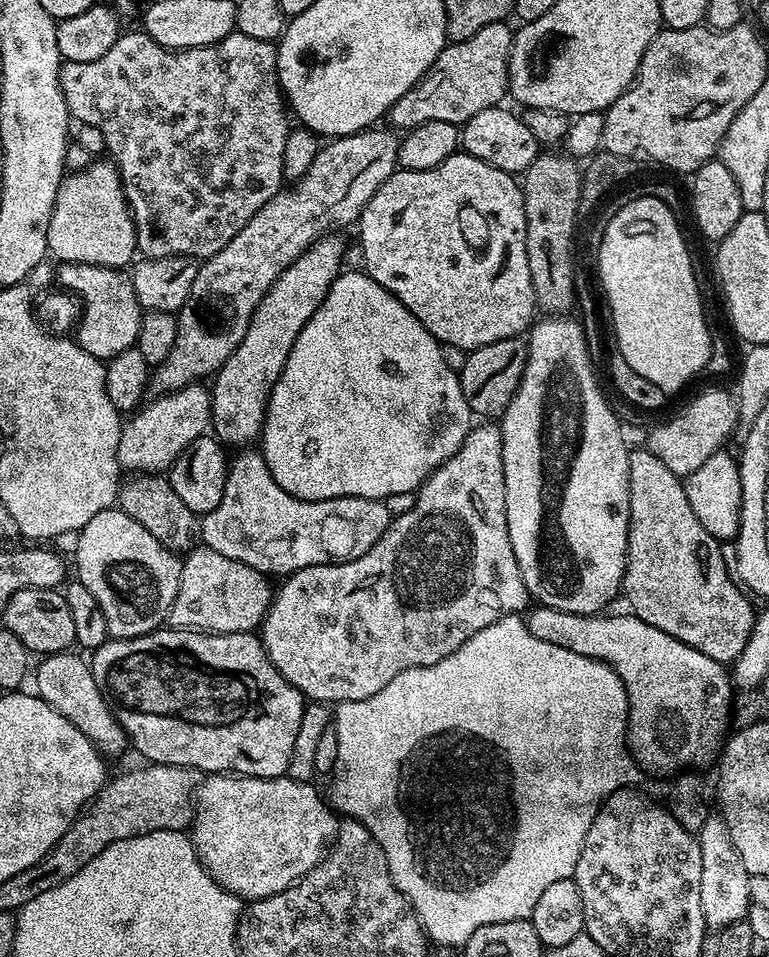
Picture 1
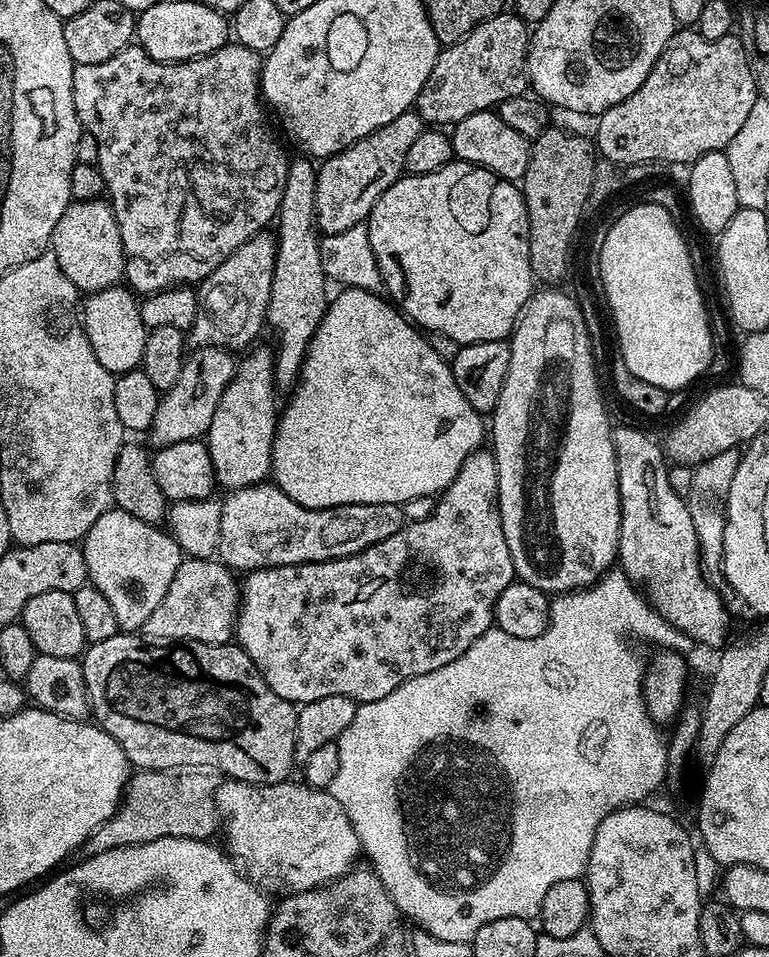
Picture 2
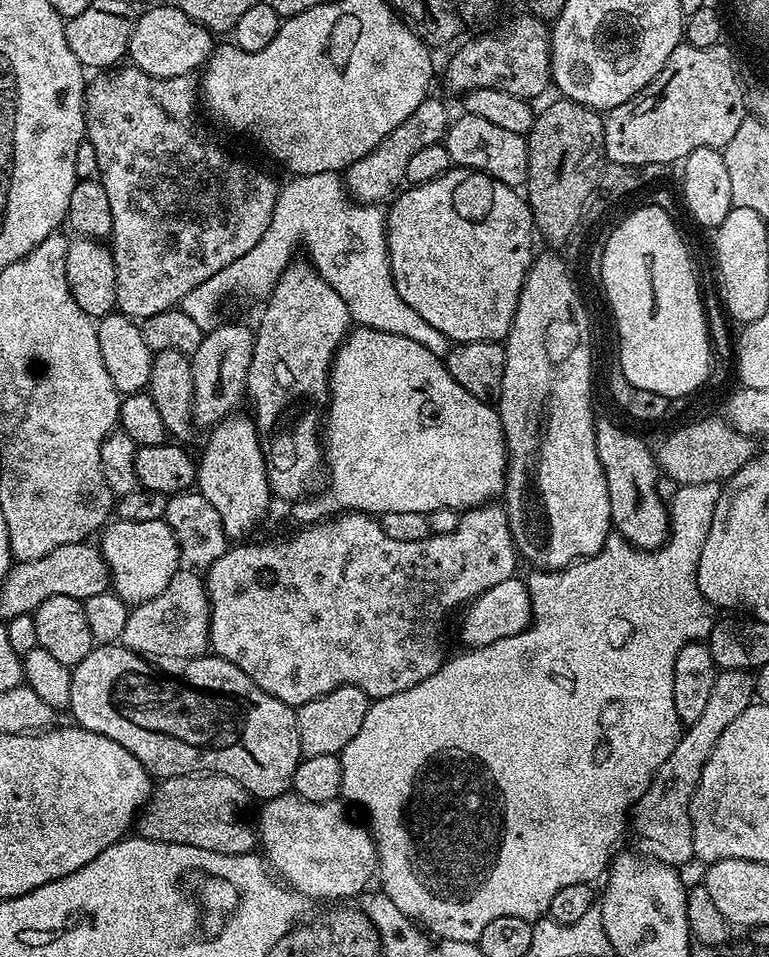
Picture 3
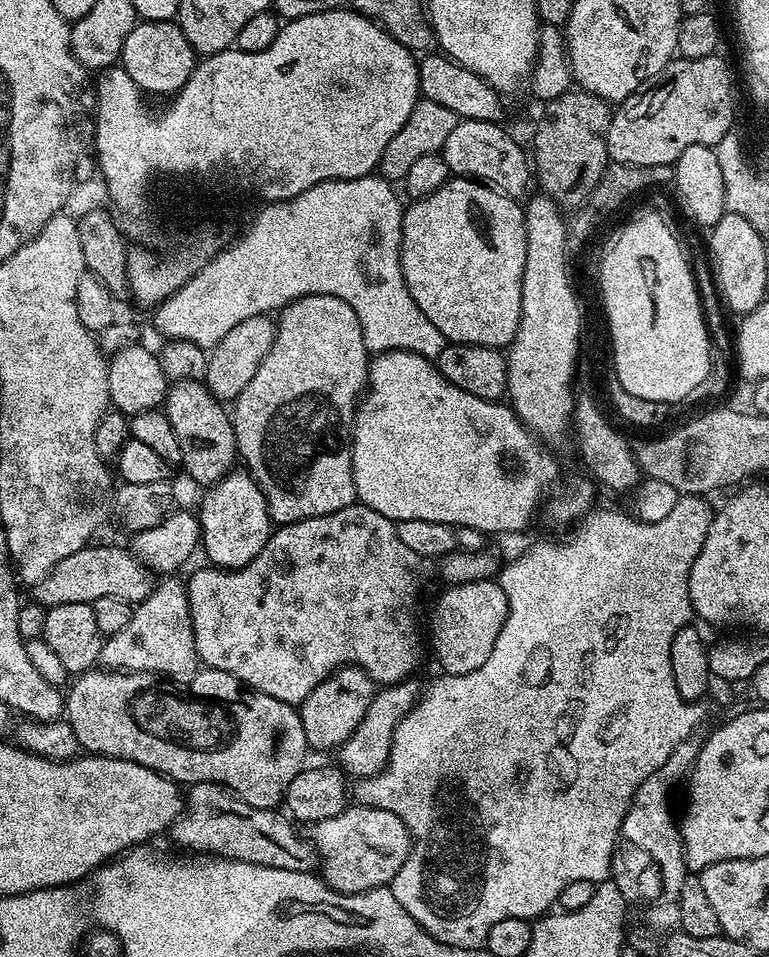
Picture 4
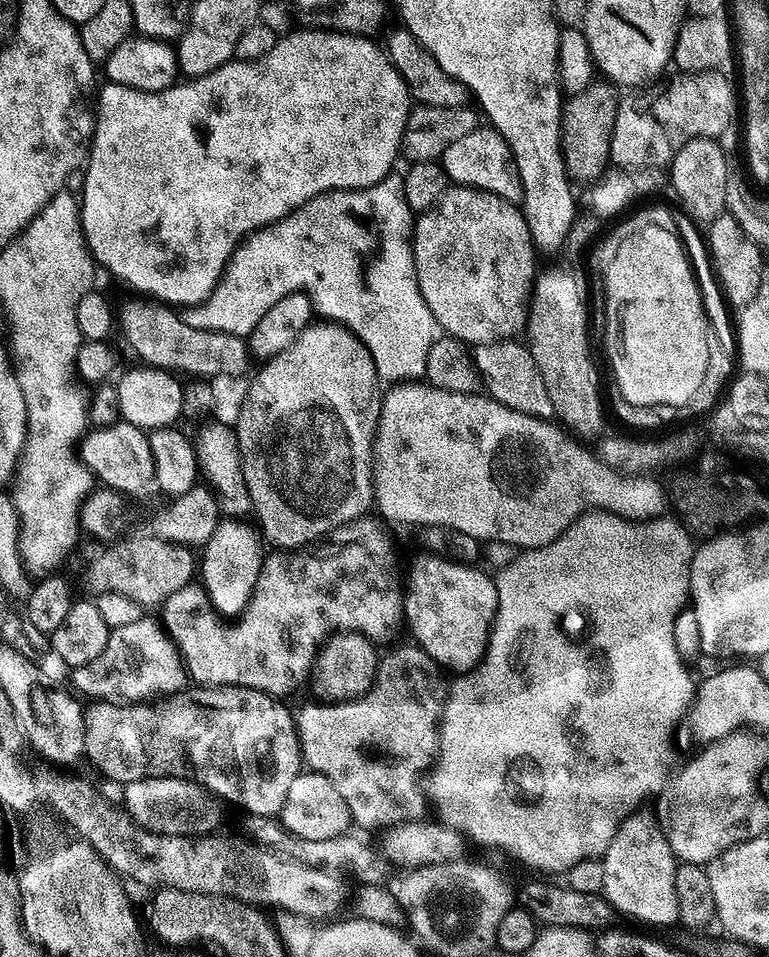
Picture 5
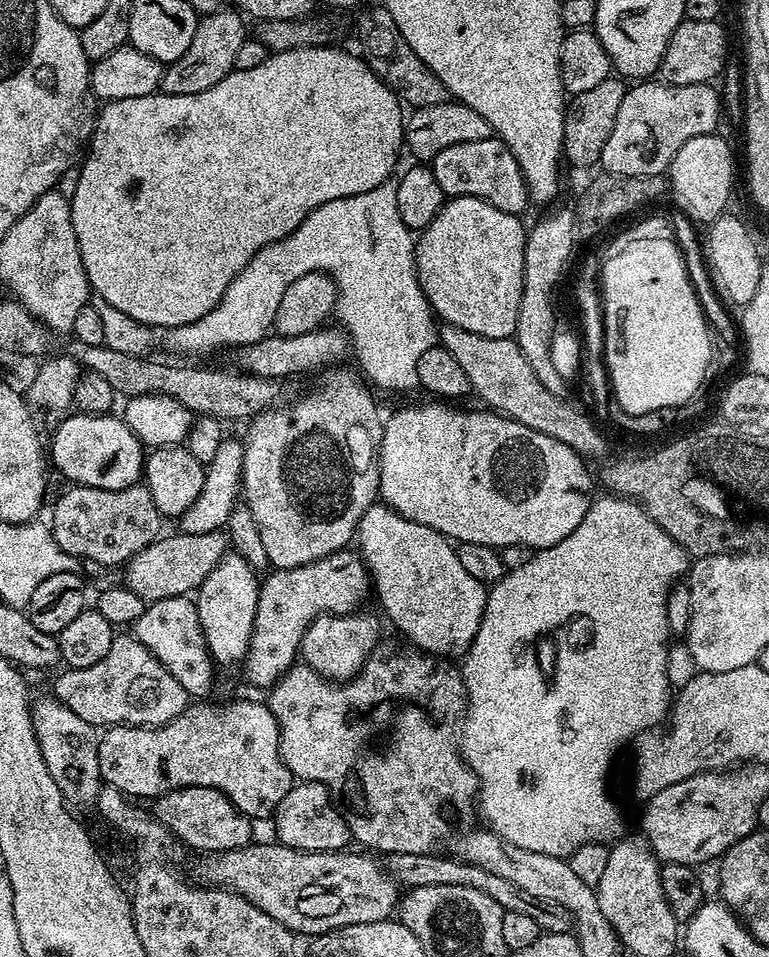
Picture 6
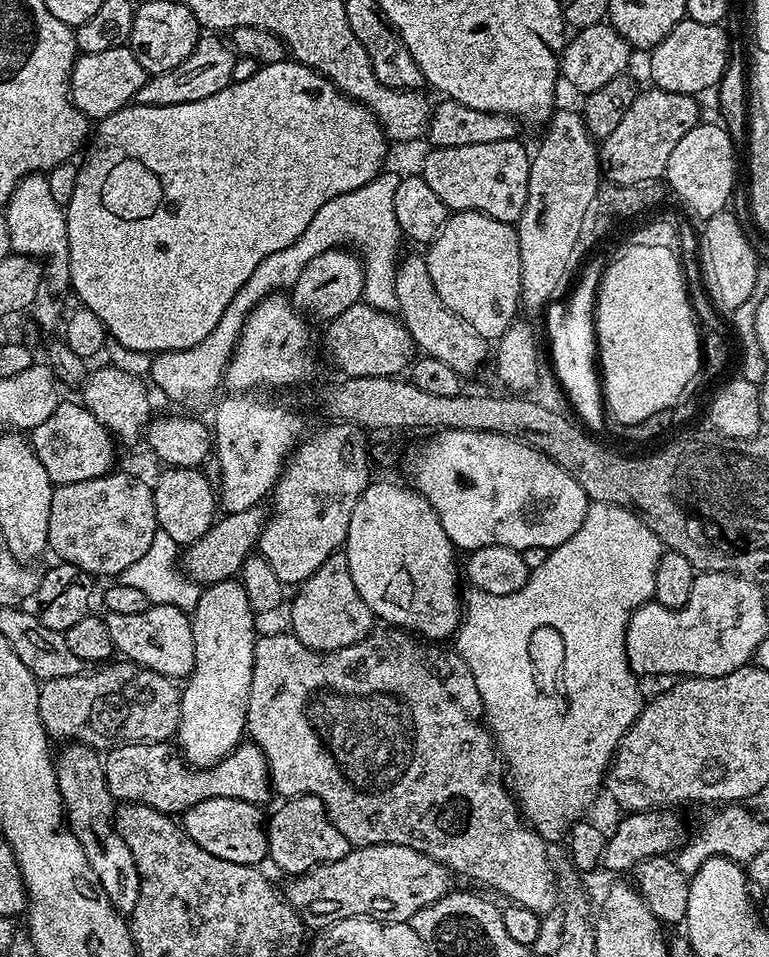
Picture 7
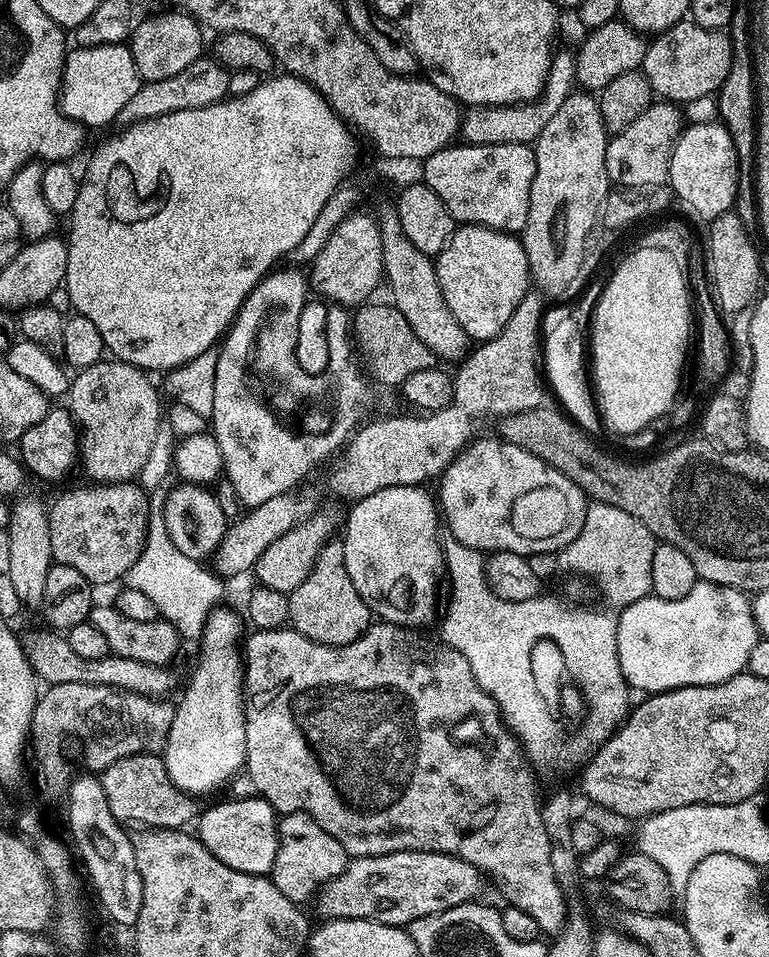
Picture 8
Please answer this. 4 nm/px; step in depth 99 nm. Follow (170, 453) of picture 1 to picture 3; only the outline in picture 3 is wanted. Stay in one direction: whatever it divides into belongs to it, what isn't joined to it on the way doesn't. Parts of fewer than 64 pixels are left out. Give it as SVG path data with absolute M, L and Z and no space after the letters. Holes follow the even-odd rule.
M217 323L216 327L205 331L202 346L190 356L194 374L194 402L192 419L197 425L211 426L231 416L246 396L250 358L254 354L256 341L253 329L244 324Z

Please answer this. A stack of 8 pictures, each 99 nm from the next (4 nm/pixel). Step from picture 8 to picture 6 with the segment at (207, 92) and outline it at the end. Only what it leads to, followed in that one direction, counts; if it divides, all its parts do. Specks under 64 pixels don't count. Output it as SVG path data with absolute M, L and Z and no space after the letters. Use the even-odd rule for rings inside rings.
M236 10L201 15L196 22L194 39L190 41L190 50L186 50L182 58L165 67L159 91L166 94L198 94L201 90L210 90L210 86L222 82L222 78L226 78L226 74L235 69L234 57L238 55L238 50L246 39L244 23L245 17Z

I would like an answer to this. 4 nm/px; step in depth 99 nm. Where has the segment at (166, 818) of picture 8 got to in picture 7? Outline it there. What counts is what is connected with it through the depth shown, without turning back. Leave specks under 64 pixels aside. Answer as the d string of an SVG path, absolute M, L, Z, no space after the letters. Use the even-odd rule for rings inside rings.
M241 742L229 756L211 768L193 770L171 743L117 744L103 757L106 786L113 801L145 804L159 812L183 814L206 798L234 798L264 806L274 796L268 775L268 763L260 747L251 742Z

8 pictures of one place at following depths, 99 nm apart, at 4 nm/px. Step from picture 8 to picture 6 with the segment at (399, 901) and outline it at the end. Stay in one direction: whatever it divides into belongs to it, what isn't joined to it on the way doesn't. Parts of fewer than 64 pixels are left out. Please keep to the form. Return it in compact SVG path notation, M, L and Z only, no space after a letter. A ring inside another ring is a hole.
M249 842L244 848L234 848L225 852L210 852L199 857L200 861L196 864L195 879L204 886L215 886L230 892L237 892L238 895L244 896L254 906L258 906L258 910L262 910L266 914L270 914L270 918L274 918L278 922L282 922L282 926L286 926L292 933L299 934L301 937L315 938L323 936L326 932L333 932L336 928L345 928L346 926L354 926L355 924L369 924L370 922L378 922L379 920L387 920L393 915L392 911L397 911L398 896L396 900L396 891L398 885L391 873L386 870L383 863L380 864L376 860L371 860L363 851L352 852L353 850L341 850L338 852L299 852L293 848L288 848L279 842L271 842L272 844L256 844L257 842Z

